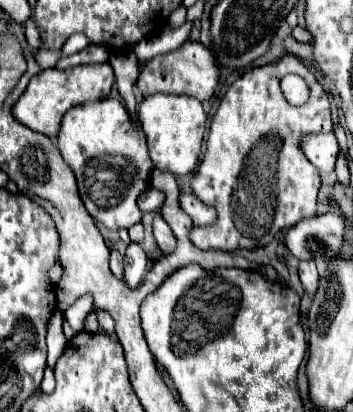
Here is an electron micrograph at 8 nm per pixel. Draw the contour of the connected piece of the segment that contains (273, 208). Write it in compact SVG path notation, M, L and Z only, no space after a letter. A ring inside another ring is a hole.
M287 54L279 64L267 68L245 70L233 86L227 90L217 112L209 124L207 150L201 164L191 178L193 196L203 204L211 204L217 210L217 220L207 226L193 224L189 240L199 248L221 248L221 250L241 250L241 248L265 248L275 234L283 228L293 226L305 216L317 216L317 194L321 188L321 176L317 166L313 166L299 148L299 138L305 132L313 132L315 122L331 122L329 98L315 76L303 66L297 56ZM285 74L301 76L309 86L309 100L301 106L291 106L279 86L279 78Z

